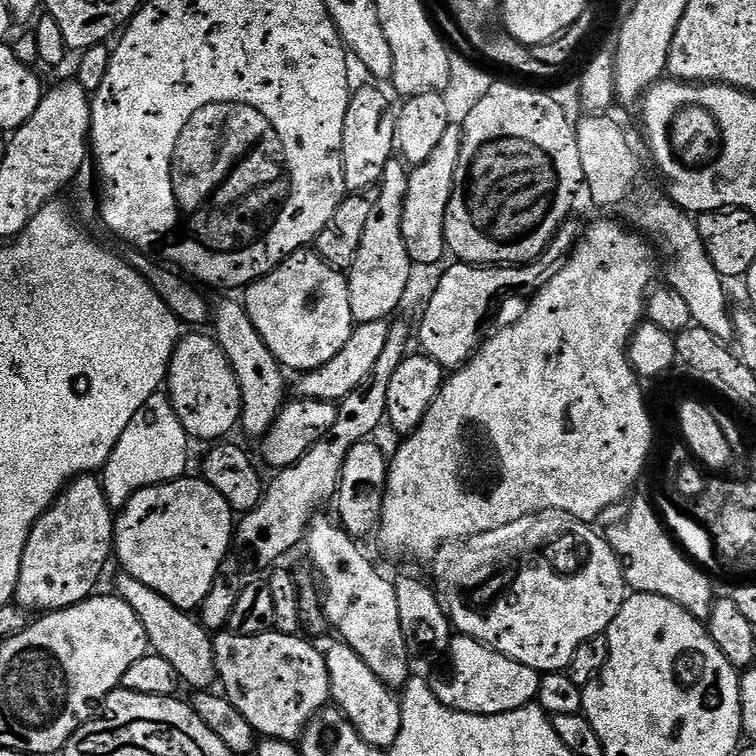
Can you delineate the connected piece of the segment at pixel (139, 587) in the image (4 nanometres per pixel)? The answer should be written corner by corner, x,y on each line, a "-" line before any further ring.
123,571
117,576
115,595
121,596
132,607
134,614
138,614
138,622
142,622
142,630
146,630
149,649
155,655
166,658
166,662
170,662
170,666
178,670
181,681
187,687
189,684
189,689
211,689
218,680
213,637
201,626
199,619
174,606
174,602
162,598
158,590
150,590
150,586
138,582
138,578
130,578
130,574

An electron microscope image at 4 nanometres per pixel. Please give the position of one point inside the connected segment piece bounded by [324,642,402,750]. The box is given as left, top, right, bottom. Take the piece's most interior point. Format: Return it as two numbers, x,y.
374,710

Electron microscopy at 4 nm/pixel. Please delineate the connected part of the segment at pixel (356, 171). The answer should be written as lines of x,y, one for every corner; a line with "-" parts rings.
383,87
360,88
351,93
346,110
346,122
342,126
342,174
348,192
361,192
376,188
389,160
396,152
396,112
388,101

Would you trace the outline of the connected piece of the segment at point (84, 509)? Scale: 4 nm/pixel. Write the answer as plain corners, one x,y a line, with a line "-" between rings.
92,474
77,476
64,487
59,498
40,515
38,522
30,530
26,550
22,554
22,566
18,570
15,603
29,613
47,614
87,600
97,591
96,583
99,582
108,560
110,564
113,559
115,535
114,510
104,496
103,483

